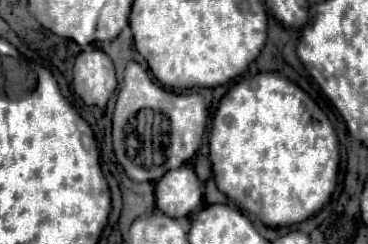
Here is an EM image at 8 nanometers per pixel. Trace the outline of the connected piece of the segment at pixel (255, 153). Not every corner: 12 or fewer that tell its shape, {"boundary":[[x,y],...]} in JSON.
{"boundary":[[260,72],[208,142],[218,190],[270,228],[335,191],[328,116]]}

